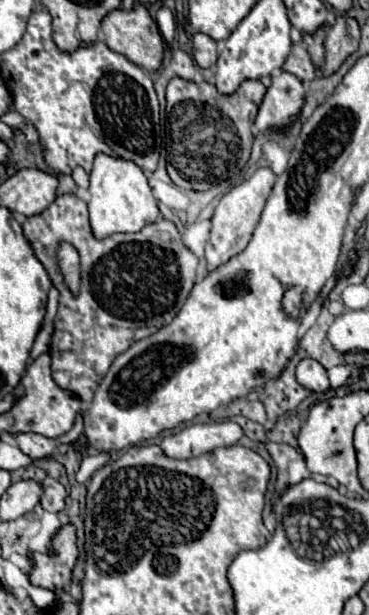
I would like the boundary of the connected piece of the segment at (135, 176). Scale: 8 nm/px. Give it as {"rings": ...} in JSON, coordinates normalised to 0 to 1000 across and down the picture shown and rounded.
{"rings":[[[279,249],[257,252],[241,314],[241,356],[252,379],[268,389],[295,385],[306,379],[366,379],[431,353],[431,337],[409,314],[393,281],[366,272],[366,265],[344,265],[339,259],[312,259]]]}

